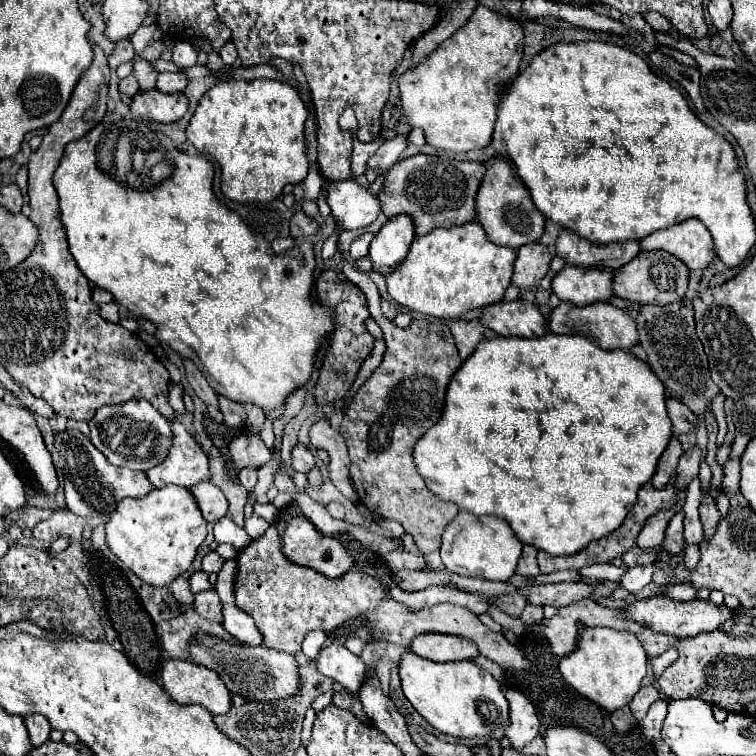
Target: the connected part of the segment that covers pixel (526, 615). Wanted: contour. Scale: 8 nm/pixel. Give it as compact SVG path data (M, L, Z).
M529 603L526 604L524 611L520 615L520 618L527 624L539 622L543 617L543 608L540 606L530 605Z

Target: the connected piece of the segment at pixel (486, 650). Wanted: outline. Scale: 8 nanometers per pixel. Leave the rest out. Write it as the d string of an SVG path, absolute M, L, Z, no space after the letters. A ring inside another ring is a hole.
M270 525L262 537L250 541L242 551L238 551L236 557L236 605L256 621L256 627L264 637L264 645L270 649L296 655L302 653L302 641L306 633L316 629L334 631L336 627L352 619L360 619L370 629L370 635L376 641L390 641L402 647L410 647L410 639L420 633L450 633L474 641L480 649L480 655L496 661L502 667L518 671L530 667L522 653L512 643L508 643L502 633L494 633L492 629L488 629L466 607L440 603L436 607L414 611L388 597L378 579L358 569L352 569L342 577L330 579L314 569L292 565L290 561L286 561L280 547L280 531L276 525Z

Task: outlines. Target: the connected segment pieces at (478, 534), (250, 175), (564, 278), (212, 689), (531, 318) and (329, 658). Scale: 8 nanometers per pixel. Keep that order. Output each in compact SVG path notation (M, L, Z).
M460 513L444 531L440 557L448 571L462 577L480 577L486 581L510 581L516 571L522 553L522 543L514 537L514 531L496 517L474 517L472 513Z
M254 79L254 81L222 81L204 93L196 113L186 127L188 141L202 153L214 157L222 167L222 193L236 203L268 203L274 201L288 183L300 183L308 175L308 159L304 153L304 123L308 111L298 91L282 81Z
M566 265L552 281L552 291L568 303L574 303L578 307L596 303L596 301L608 301L612 293L612 281L614 271L598 269L598 267L576 267Z
M166 659L160 667L158 677L160 677L160 685L166 691L166 695L178 705L192 705L192 703L204 705L212 715L224 715L230 709L230 693L228 693L226 685L220 681L220 677L214 671L202 667L194 661Z
M524 299L488 305L480 319L482 325L502 337L542 337L546 327L546 319L542 317L540 309Z
M340 643L324 647L314 659L308 659L304 655L298 655L296 659L300 665L314 665L322 675L338 681L342 687L350 691L358 691L368 673L368 667L360 661L360 657L350 653Z

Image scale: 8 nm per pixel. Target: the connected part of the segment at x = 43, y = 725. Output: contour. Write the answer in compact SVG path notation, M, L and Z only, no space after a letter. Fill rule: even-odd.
M26 715L24 725L26 725L28 733L30 733L30 741L32 741L34 747L40 747L48 739L48 735L52 731L52 727L50 727L50 723L48 723L48 719L44 715Z

